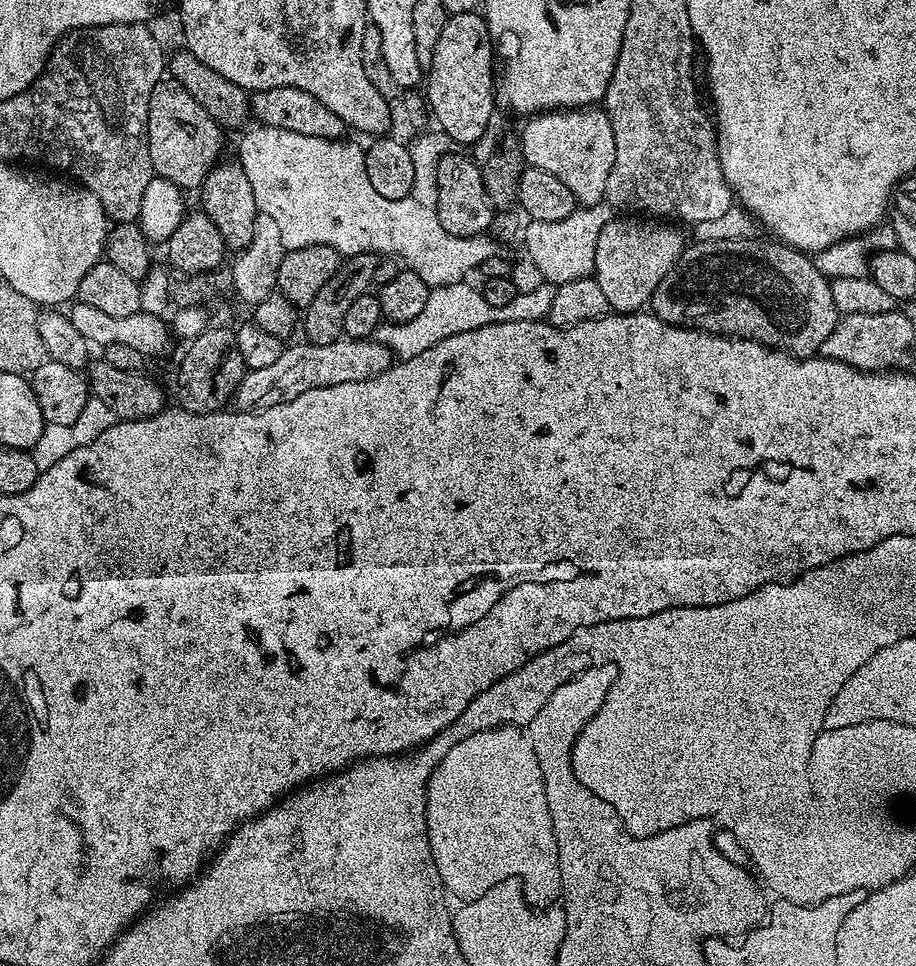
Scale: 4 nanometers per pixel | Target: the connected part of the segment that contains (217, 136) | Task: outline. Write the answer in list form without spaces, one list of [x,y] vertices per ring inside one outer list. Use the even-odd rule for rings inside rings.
[[[162,78],[154,86],[150,94],[150,110],[148,111],[148,145],[150,146],[150,162],[152,171],[161,180],[174,182],[181,190],[199,189],[208,177],[211,168],[215,168],[221,159],[220,151],[224,148],[225,129],[211,114],[206,111],[176,80]]]

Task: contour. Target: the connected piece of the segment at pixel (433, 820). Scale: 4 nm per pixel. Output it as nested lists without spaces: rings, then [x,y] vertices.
[[[497,726],[495,728],[487,728],[485,732],[475,732],[470,734],[470,738],[462,738],[462,742],[458,742],[458,746],[454,746],[450,750],[450,754],[446,754],[446,758],[442,758],[442,762],[438,762],[438,766],[434,770],[434,774],[430,774],[430,782],[428,783],[426,802],[426,826],[428,827],[428,841],[430,842],[430,850],[432,851],[432,861],[436,867],[437,874],[442,878],[442,886],[444,887],[444,897],[448,903],[448,912],[458,914],[458,912],[464,912],[466,908],[470,908],[470,904],[464,904],[464,902],[470,902],[474,900],[476,896],[480,896],[490,884],[494,882],[508,882],[510,878],[514,878],[514,874],[526,874],[524,878],[528,880],[530,884],[530,900],[532,902],[542,902],[542,900],[548,900],[550,896],[554,896],[554,892],[557,890],[557,870],[556,870],[556,851],[555,844],[552,843],[552,832],[550,832],[550,824],[548,821],[548,814],[546,810],[538,812],[538,810],[530,810],[522,804],[520,800],[520,780],[518,778],[498,778],[498,770],[502,768],[510,768],[510,754],[506,754],[506,748],[508,744],[514,744],[518,746],[518,736],[514,736],[514,726]]]

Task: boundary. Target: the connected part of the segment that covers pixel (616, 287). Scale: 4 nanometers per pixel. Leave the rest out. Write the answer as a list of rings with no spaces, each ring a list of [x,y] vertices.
[[[613,218],[608,220],[598,236],[598,246],[594,252],[594,279],[602,286],[610,301],[612,312],[641,311],[651,301],[658,282],[670,274],[675,264],[680,263],[680,255],[686,247],[686,239],[679,227],[656,218]]]

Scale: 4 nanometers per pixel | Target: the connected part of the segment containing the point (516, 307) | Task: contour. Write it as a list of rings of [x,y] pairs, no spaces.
[[[468,282],[447,284],[441,288],[431,289],[426,298],[426,306],[422,306],[422,311],[415,318],[410,318],[401,324],[381,323],[376,330],[375,339],[386,345],[393,357],[409,360],[414,358],[414,354],[422,354],[422,350],[430,350],[430,346],[438,346],[442,338],[450,338],[466,330],[478,330],[482,326],[496,322],[544,320],[550,306],[554,303],[556,285],[547,282],[539,283],[534,285],[529,292],[521,291],[514,298],[514,302],[508,303],[505,308],[498,309],[490,306],[490,302],[486,302],[484,293],[479,287],[471,288]]]

